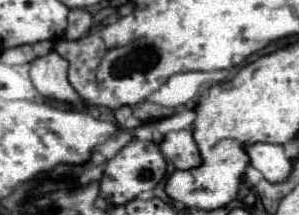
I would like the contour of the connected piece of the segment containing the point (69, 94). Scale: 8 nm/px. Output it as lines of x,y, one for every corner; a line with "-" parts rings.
50,50
46,56
40,56
30,64
30,80
42,96
62,102
74,102
78,100
78,94
70,86
66,70
68,62
56,50

